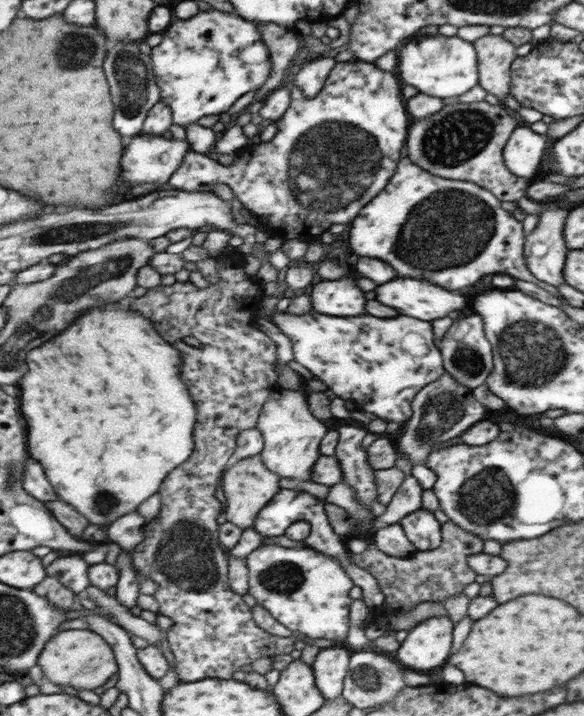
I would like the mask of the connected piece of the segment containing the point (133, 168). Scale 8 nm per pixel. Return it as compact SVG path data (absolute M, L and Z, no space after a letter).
M144 133L139 136L133 136L126 140L125 143L125 172L123 172L123 182L121 186L131 188L145 183L159 183L163 187L168 187L168 182L176 174L181 164L184 163L185 156L192 151L192 144L185 139L169 139L162 136L151 136Z

